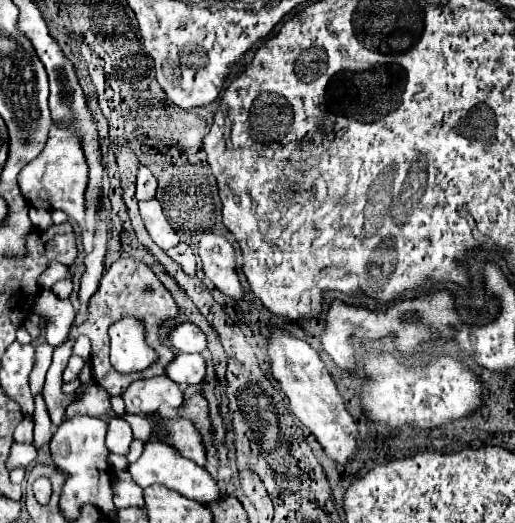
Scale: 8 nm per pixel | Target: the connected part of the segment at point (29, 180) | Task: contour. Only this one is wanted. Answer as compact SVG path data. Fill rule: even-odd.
M51 125L49 141L41 157L33 159L19 173L19 189L27 205L47 211L65 211L81 227L85 227L85 185L87 185L87 165L83 161L79 137L71 127Z

